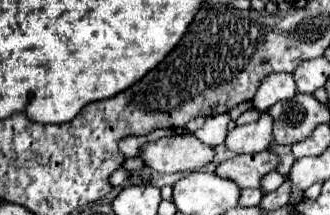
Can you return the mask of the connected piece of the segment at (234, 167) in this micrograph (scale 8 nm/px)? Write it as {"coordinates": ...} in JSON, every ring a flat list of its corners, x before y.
{"coordinates":[[257,152,257,154,241,154,231,160,225,160,217,166,215,174,235,182,239,188,259,188,261,176,275,170,279,166,279,156,273,152]]}

